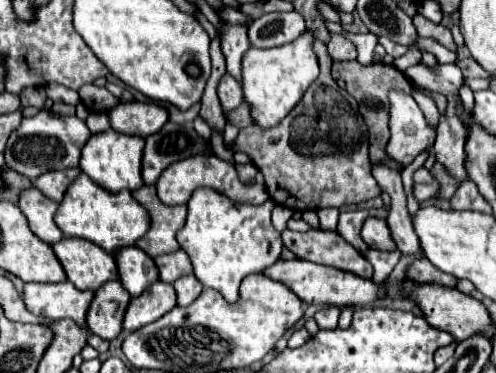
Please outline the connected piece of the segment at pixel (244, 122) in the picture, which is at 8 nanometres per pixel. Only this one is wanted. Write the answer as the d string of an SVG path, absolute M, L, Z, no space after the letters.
M243 101L235 111L227 113L227 121L231 121L233 125L237 125L239 129L253 125L253 117L251 117L251 107L247 101Z

